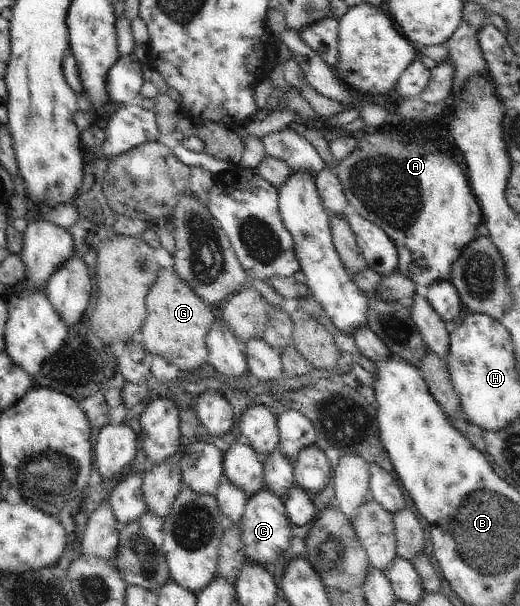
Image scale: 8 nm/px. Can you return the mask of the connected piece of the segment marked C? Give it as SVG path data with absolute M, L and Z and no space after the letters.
M266 486L248 498L239 525L242 527L242 545L246 551L245 559L252 561L252 563L262 563L262 565L266 565L266 568L270 565L274 566L280 561L284 551L290 547L294 525L287 516L281 498Z

